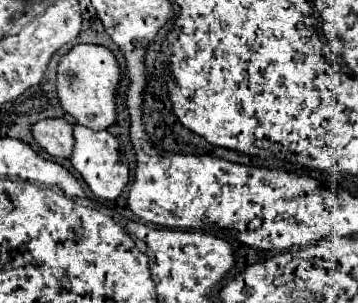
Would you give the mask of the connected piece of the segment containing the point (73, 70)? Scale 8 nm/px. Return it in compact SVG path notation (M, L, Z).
M76 45L72 47L58 65L56 91L58 99L78 125L94 131L108 129L116 121L116 91L122 81L116 55L104 45Z

